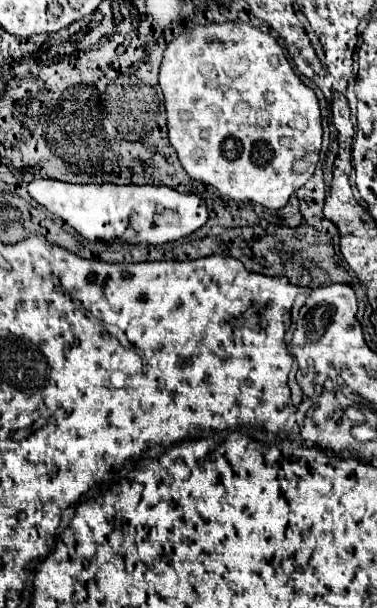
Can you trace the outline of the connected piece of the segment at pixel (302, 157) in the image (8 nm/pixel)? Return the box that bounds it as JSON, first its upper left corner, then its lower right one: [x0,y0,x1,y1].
[159,22,321,210]

